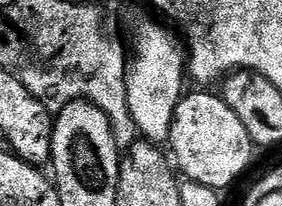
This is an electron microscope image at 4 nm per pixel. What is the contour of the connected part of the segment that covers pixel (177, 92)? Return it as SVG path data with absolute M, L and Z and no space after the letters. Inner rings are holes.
M140 23L136 27L136 56L130 59L128 74L129 112L137 123L139 134L147 142L168 143L172 132L172 118L185 94L186 55L176 39L160 23Z

